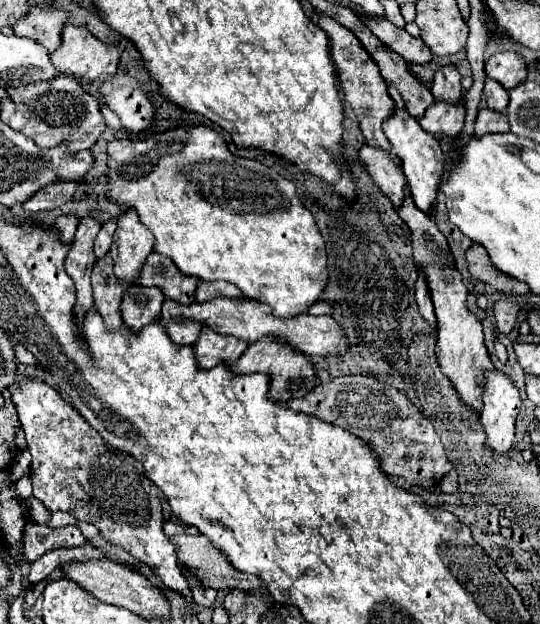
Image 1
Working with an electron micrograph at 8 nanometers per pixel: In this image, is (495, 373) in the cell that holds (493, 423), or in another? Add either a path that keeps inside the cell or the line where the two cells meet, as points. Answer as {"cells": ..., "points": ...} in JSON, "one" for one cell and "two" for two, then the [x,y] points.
{"cells":"one","points":[[496,410]]}

